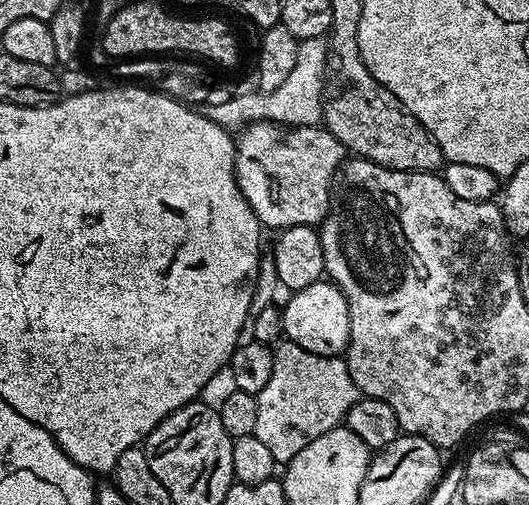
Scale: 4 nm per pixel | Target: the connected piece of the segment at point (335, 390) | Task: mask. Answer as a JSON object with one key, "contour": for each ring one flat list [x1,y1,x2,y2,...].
{"contour":[[286,340,274,350,272,377,268,379,268,384,264,384,264,388,256,397,258,407,256,408,256,428,253,434,268,448,268,452,272,452,275,463,285,464,291,462,296,452,300,452,300,448,308,448,308,444,312,444,316,436,324,436,324,432,339,425,348,411,357,404,360,395,346,367,345,357,316,356,300,348,296,343]]}

